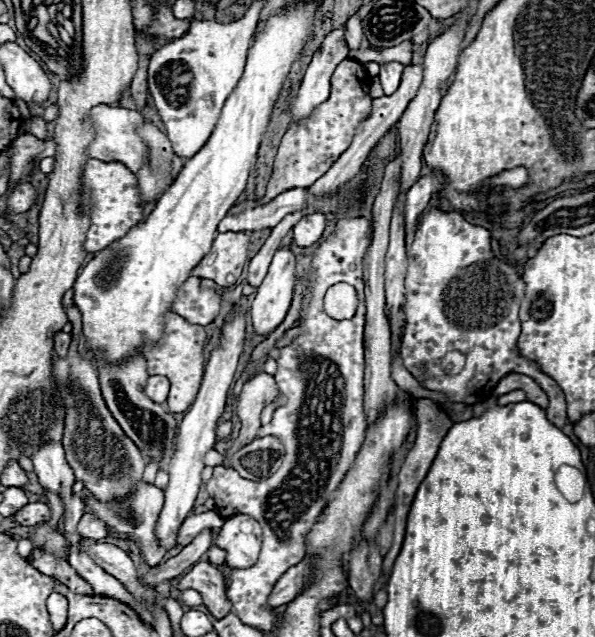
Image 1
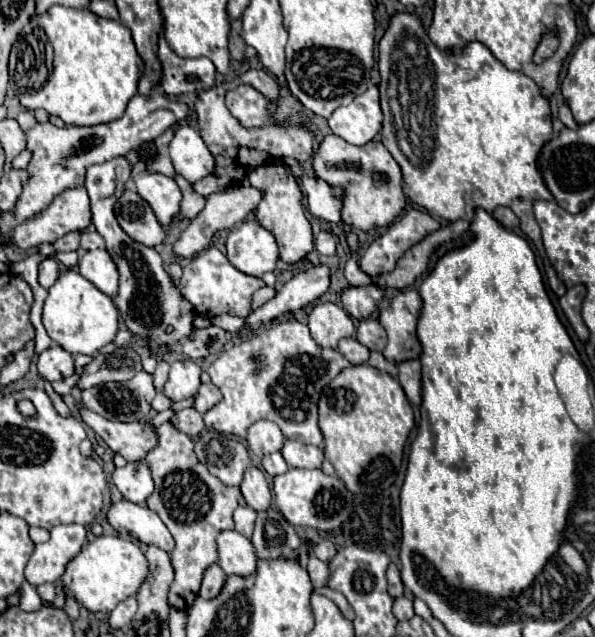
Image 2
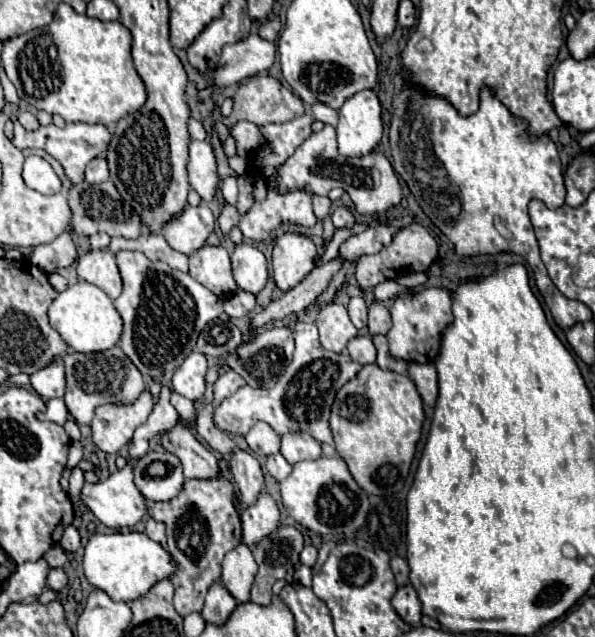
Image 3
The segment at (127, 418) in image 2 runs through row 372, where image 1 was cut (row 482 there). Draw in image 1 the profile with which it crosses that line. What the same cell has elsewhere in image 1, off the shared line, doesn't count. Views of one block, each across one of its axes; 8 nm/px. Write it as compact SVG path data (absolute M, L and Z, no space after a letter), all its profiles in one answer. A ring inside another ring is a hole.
M140 480L136 484L136 490L126 494L122 500L114 500L114 502L100 502L98 498L90 496L86 506L90 514L94 514L96 518L102 518L106 522L106 528L108 528L108 536L114 536L114 538L130 538L134 540L136 544L140 544L142 552L144 552L144 558L150 566L158 566L162 560L164 560L164 548L160 548L160 544L156 542L154 538L154 526L158 522L158 516L160 516L160 510L162 510L162 504L164 504L164 492L160 488L156 488L154 484L148 484L146 480Z

